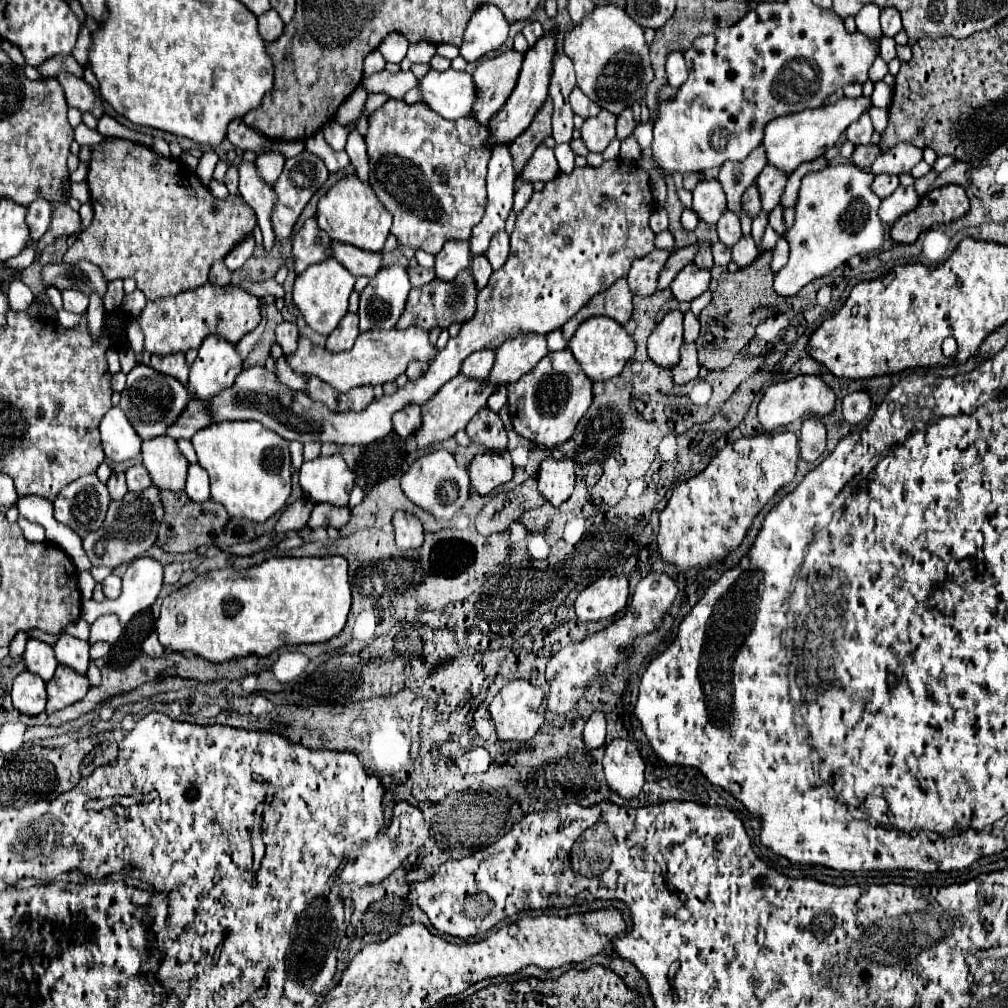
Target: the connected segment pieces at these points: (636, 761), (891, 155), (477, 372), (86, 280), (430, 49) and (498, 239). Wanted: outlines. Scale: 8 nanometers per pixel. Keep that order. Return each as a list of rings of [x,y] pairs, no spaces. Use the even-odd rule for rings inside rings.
[[[614,739],[606,746],[603,758],[606,780],[614,792],[622,798],[634,798],[644,786],[644,760],[638,754],[636,744],[630,740]]]
[[[900,142],[896,146],[892,146],[886,154],[880,154],[874,164],[872,164],[872,172],[874,174],[902,174],[902,172],[910,172],[918,162],[922,160],[922,150],[918,146],[912,146],[908,142]]]
[[[486,348],[486,350],[478,350],[474,354],[470,354],[464,364],[462,364],[462,374],[470,376],[470,378],[486,378],[494,366],[494,358],[496,358],[496,352]]]
[[[54,260],[52,264],[46,264],[40,272],[40,280],[44,288],[56,286],[58,290],[74,288],[82,290],[86,296],[92,292],[98,292],[102,298],[106,294],[106,280],[102,278],[102,272],[98,266],[94,266],[88,260],[80,260],[76,264],[66,264],[62,260]]]
[[[416,42],[416,44],[410,44],[410,48],[408,48],[408,60],[410,62],[426,64],[432,60],[434,54],[436,54],[436,46],[430,42]]]
[[[500,230],[500,232],[492,238],[492,242],[490,242],[490,246],[488,246],[488,250],[486,250],[484,256],[488,258],[488,262],[492,264],[492,268],[498,270],[498,268],[504,266],[504,262],[506,262],[506,258],[508,258],[508,252],[510,252],[508,234],[506,234],[506,230]]]

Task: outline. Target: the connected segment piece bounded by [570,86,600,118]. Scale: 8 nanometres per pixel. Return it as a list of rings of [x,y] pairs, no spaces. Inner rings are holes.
[[[578,86],[570,92],[570,104],[572,104],[572,110],[574,110],[578,116],[582,116],[582,118],[590,118],[590,116],[594,116],[594,114],[600,112],[598,104],[592,102],[588,96],[584,96]]]

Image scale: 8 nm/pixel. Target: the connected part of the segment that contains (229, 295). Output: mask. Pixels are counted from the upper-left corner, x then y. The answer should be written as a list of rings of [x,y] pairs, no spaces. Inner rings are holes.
[[[206,282],[194,290],[184,290],[176,296],[146,300],[146,306],[136,316],[136,320],[142,328],[144,348],[148,354],[174,354],[188,352],[190,348],[200,348],[202,340],[210,334],[218,334],[236,344],[242,336],[246,336],[260,324],[262,316],[260,300],[244,288]]]

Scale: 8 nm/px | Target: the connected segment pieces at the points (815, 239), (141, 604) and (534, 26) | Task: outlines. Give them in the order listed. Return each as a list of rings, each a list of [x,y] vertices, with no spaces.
[[[854,164],[824,166],[802,178],[796,200],[794,224],[784,238],[790,244],[788,264],[774,274],[774,290],[780,296],[794,296],[808,282],[830,274],[854,254],[872,254],[882,248],[884,228],[878,218],[880,198],[872,192],[874,174]]]
[[[148,556],[136,558],[134,562],[130,562],[130,566],[128,566],[128,570],[126,570],[122,580],[124,580],[124,586],[122,586],[120,598],[116,598],[116,600],[102,600],[102,602],[82,600],[82,614],[80,614],[80,618],[84,618],[89,625],[92,625],[98,616],[114,612],[114,614],[118,614],[120,622],[126,624],[134,614],[150,608],[154,604],[154,600],[158,598],[160,588],[162,588],[162,564],[158,560],[154,560],[154,558],[148,558]]]
[[[530,20],[530,22],[524,26],[522,34],[524,34],[524,38],[526,38],[528,46],[534,46],[534,44],[536,44],[536,42],[542,38],[544,30],[542,30],[542,24],[540,24],[540,22],[534,22],[534,20]]]

